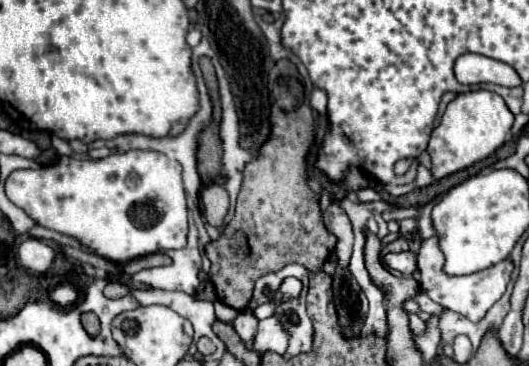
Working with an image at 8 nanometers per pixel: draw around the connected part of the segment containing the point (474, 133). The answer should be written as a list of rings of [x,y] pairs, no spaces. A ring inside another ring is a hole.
[[[477,90],[459,94],[453,102],[449,102],[439,128],[433,130],[427,152],[431,156],[431,174],[441,180],[453,172],[459,172],[489,154],[501,148],[505,142],[512,138],[513,114],[505,106],[505,100],[499,94]]]

